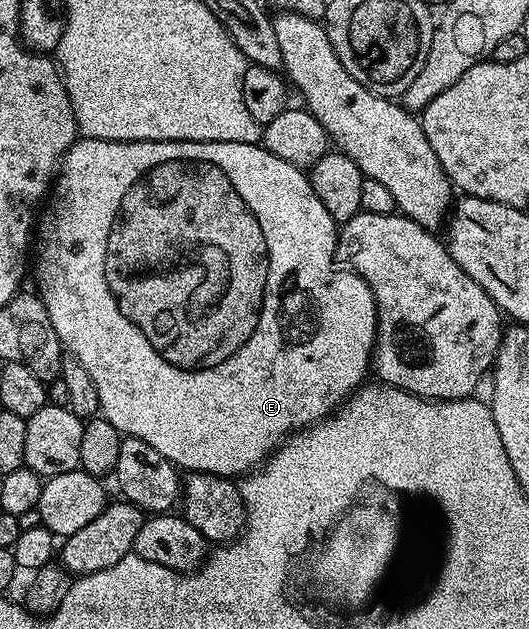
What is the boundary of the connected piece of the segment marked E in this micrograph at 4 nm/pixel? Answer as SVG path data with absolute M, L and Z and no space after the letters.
M81 138L73 143L59 160L58 174L54 179L54 195L55 191L56 200L48 208L47 206L43 208L34 227L36 283L40 286L38 294L46 305L46 313L50 313L50 325L54 325L54 333L58 333L61 348L78 361L82 361L86 373L90 373L90 381L94 381L94 389L98 389L99 414L108 419L121 436L146 441L150 449L158 449L162 457L166 457L177 468L185 472L201 471L221 477L240 477L251 472L257 465L263 464L264 460L280 446L289 433L333 414L336 408L365 382L364 374L367 371L369 374L372 348L376 346L374 295L362 276L351 269L341 269L338 266L336 257L338 224L330 217L330 213L326 213L326 205L318 201L318 193L314 193L311 178L301 168L282 161L282 157L274 157L274 153L270 153L260 143L235 143L234 141L225 143L115 143L105 139Z

